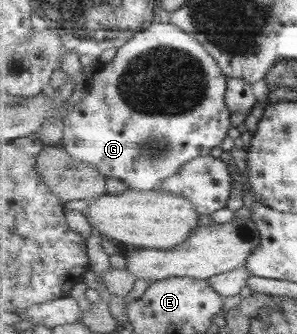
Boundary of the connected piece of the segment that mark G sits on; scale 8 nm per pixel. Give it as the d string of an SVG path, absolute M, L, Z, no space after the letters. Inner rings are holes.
M153 23L146 31L137 32L131 37L126 45L118 50L116 58L112 62L104 63L104 69L90 78L88 81L89 94L79 105L76 105L74 110L69 111L68 115L62 118L65 134L61 145L75 158L95 165L107 179L114 178L124 181L128 185L128 190L154 191L160 189L162 181L176 175L184 164L188 164L196 157L208 155L214 147L222 145L222 141L228 137L228 131L232 127L232 123L230 123L231 113L226 105L225 96L228 84L229 78L223 73L218 61L210 56L206 49L202 48L197 39L184 33L173 23Z

